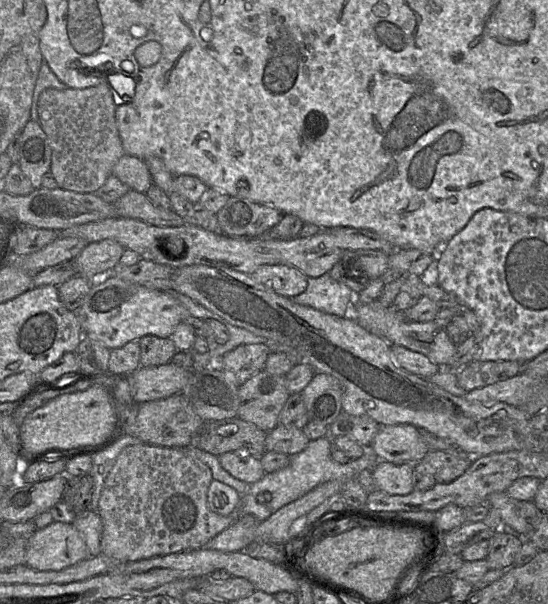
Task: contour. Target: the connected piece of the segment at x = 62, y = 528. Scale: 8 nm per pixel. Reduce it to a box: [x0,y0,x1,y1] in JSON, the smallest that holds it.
[25,521,86,571]

